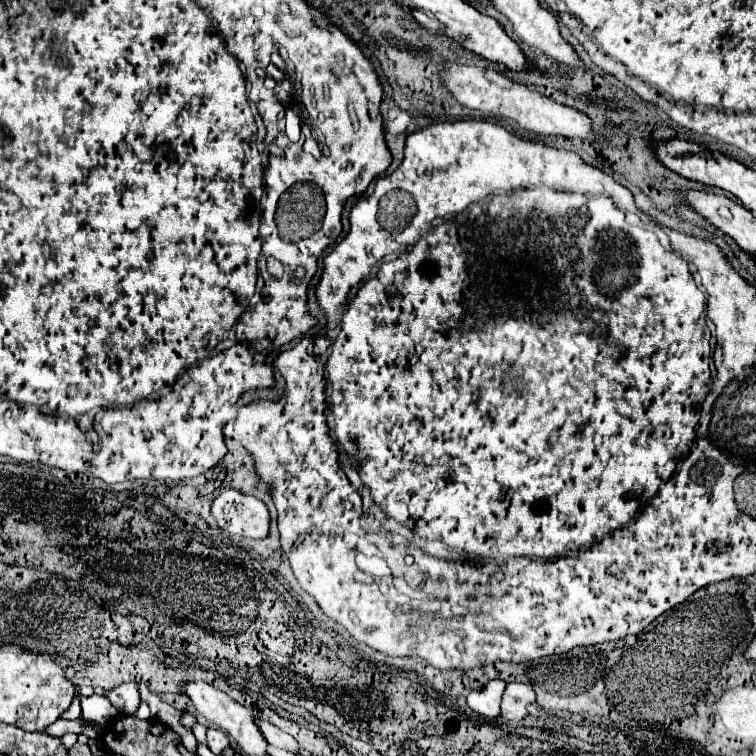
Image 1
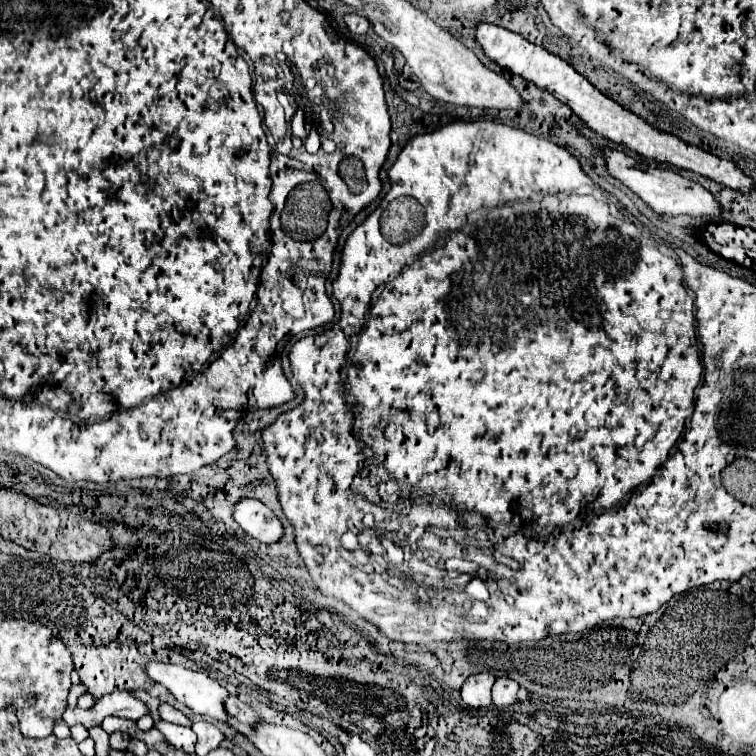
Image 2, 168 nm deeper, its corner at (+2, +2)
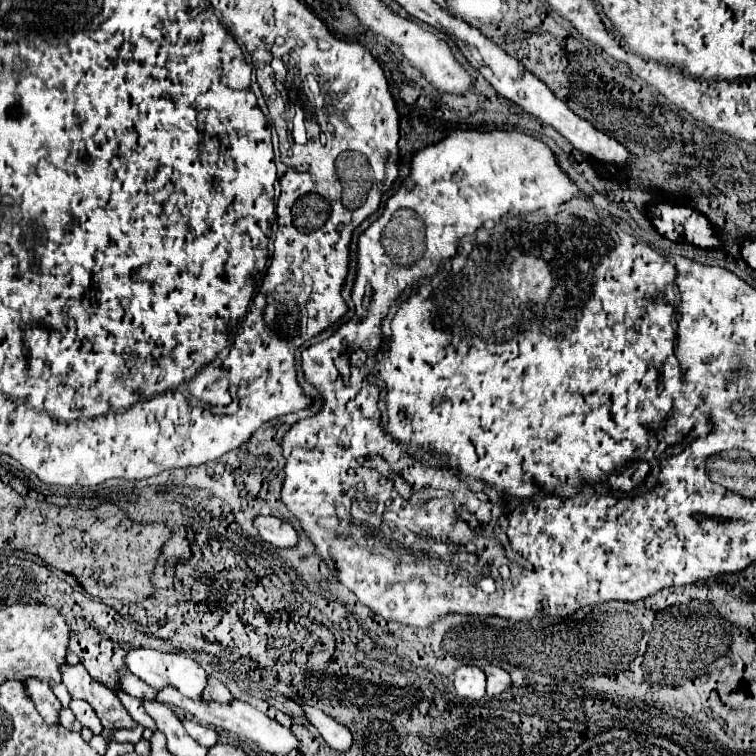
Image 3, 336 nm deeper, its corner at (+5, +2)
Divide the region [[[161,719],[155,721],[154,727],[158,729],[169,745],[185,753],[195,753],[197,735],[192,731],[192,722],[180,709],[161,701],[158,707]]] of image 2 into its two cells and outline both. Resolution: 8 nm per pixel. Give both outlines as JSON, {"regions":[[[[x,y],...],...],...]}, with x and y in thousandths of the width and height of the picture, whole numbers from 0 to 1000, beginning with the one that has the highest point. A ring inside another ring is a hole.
{"regions":[[[[213,927],[209,935],[210,944],[216,954],[228,955],[233,959],[253,962],[254,955],[246,948],[238,938],[233,938],[229,933]]],[[[214,950],[205,954],[204,962],[217,972],[224,985],[231,991],[245,993],[245,996],[258,996],[261,972],[257,971],[253,962],[216,954]]]]}

